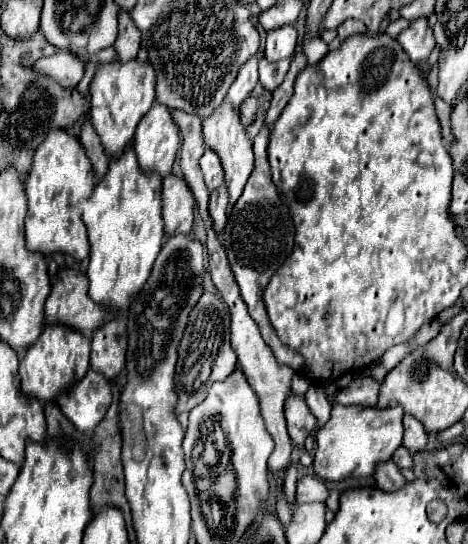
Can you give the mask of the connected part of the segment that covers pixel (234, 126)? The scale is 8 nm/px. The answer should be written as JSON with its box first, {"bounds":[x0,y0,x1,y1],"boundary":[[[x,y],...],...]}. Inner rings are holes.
{"bounds":[203,101,253,215],"boundary":[[[225,101],[215,109],[215,113],[207,121],[203,121],[203,137],[205,137],[205,145],[219,155],[221,165],[225,169],[225,187],[227,187],[227,193],[229,193],[227,215],[229,215],[233,205],[235,205],[235,201],[241,197],[243,187],[245,187],[245,183],[247,183],[247,179],[251,175],[251,169],[253,169],[251,141],[245,139],[247,133],[243,133],[243,125],[239,121],[239,115]]]}

